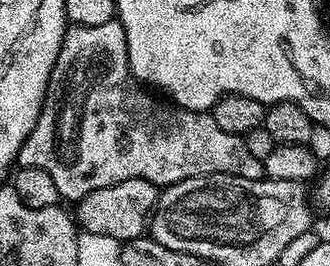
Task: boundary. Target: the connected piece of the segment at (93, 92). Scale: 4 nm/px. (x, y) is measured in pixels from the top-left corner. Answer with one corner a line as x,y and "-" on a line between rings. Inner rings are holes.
120,21
99,23
99,27
73,25
66,28
49,86
45,89
41,114
17,152
16,164
47,171
47,175
55,179
61,198
70,203
82,201
91,191
123,183
132,177
142,177
158,187
208,173
226,173
256,181
265,177
264,161
255,159
255,155
247,151
244,137
223,131
208,112
193,113
169,103
157,105
148,92
152,93
129,71
127,39

